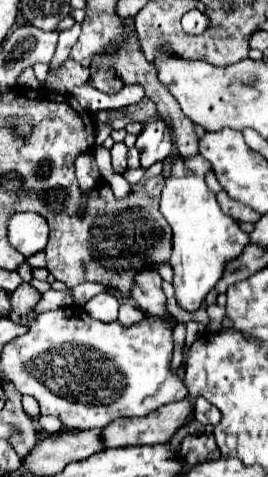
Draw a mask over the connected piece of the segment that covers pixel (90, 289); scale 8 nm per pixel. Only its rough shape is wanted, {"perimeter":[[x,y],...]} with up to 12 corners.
{"perimeter":[[83,282],[73,288],[75,304],[105,292],[105,286]]}

